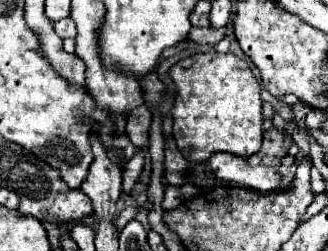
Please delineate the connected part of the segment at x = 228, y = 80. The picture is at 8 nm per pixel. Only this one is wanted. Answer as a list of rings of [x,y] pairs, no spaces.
[[[200,53],[174,63],[168,75],[176,85],[174,139],[188,161],[208,161],[216,151],[250,157],[260,149],[264,133],[260,85],[244,59],[232,53]]]

